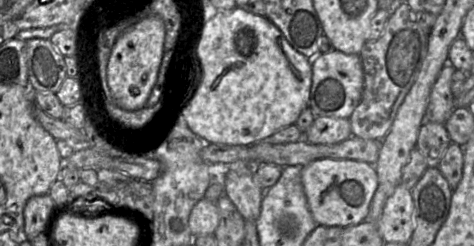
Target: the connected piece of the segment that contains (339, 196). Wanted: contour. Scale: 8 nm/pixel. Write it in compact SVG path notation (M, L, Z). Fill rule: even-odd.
M317 159L302 167L301 180L317 225L349 227L365 220L378 186L375 166L351 159Z

